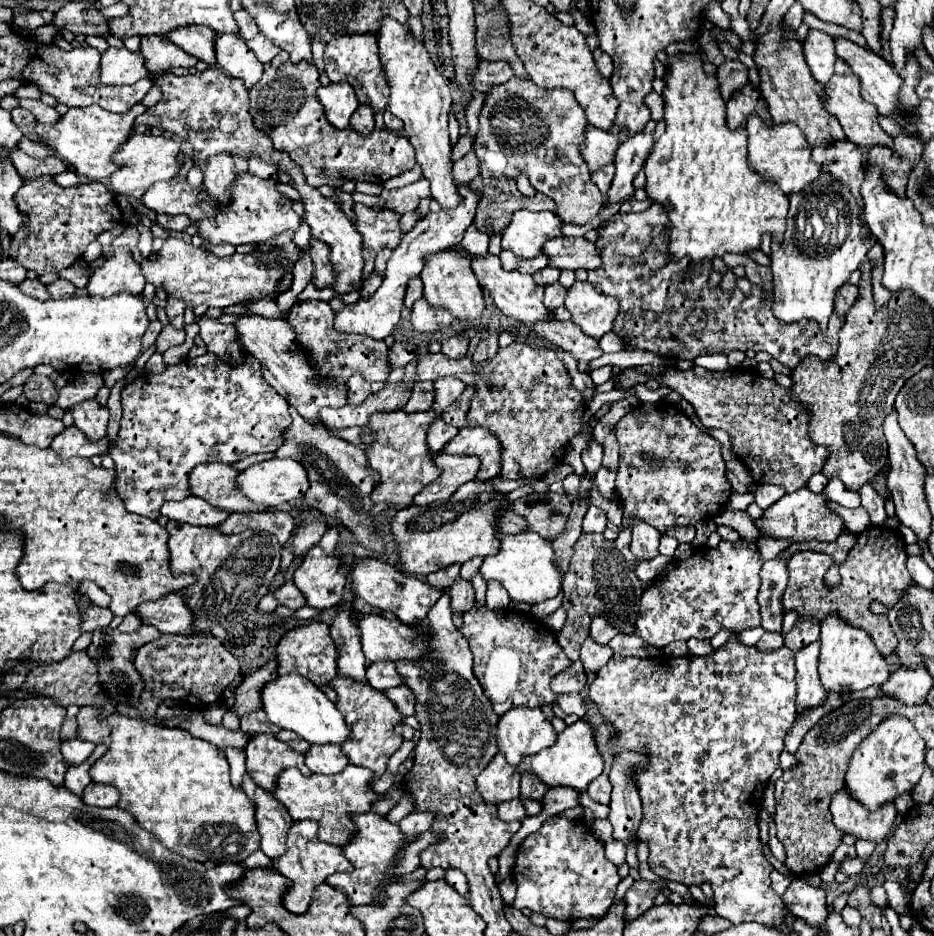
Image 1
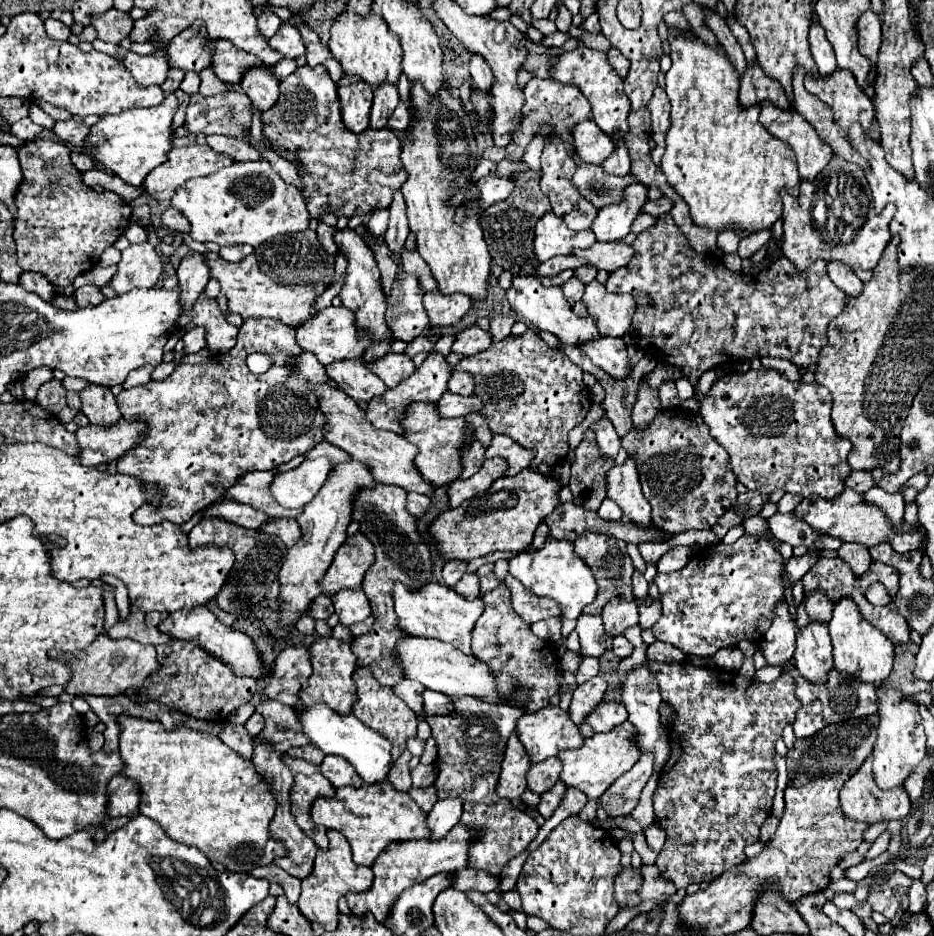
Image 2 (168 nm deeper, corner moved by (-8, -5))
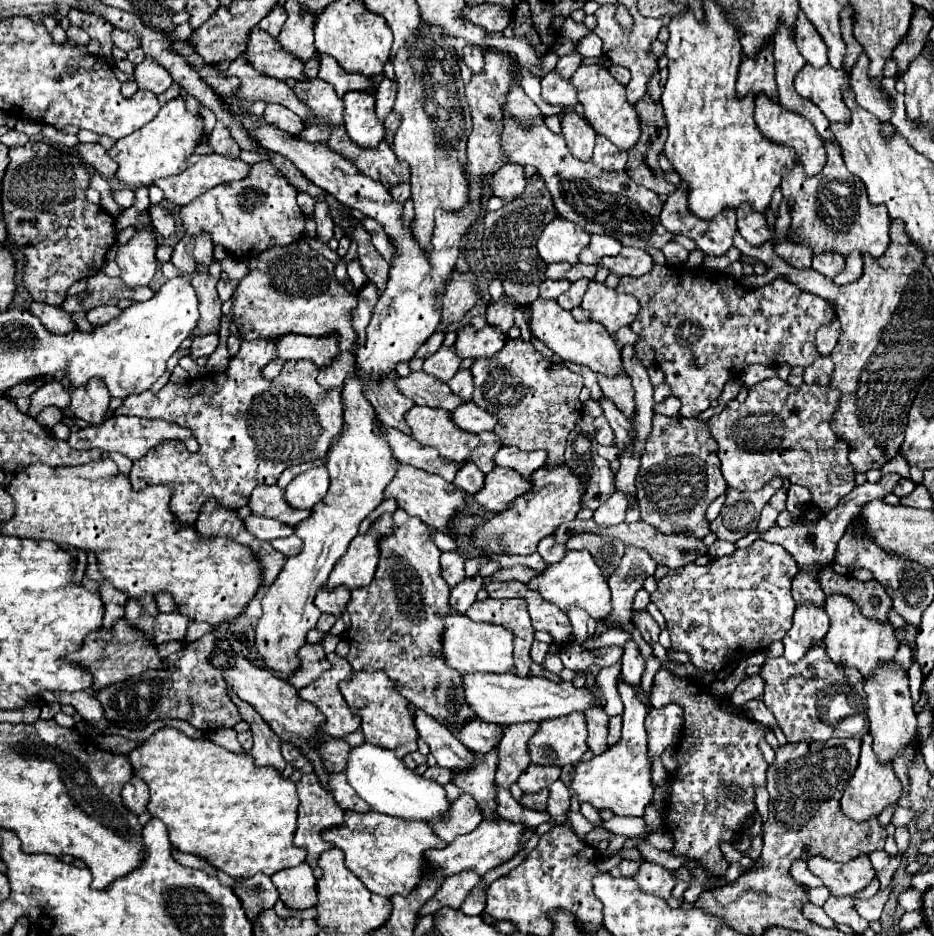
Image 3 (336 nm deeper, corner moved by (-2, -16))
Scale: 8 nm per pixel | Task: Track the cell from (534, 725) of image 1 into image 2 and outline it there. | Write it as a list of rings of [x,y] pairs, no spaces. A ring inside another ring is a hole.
[[[547,705],[535,713],[525,713],[517,723],[517,735],[525,745],[531,763],[559,755],[563,749],[579,749],[583,735],[561,707]]]

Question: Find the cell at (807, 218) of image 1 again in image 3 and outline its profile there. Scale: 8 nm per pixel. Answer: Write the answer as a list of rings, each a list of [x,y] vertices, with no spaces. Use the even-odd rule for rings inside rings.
[[[825,144],[825,148],[827,164],[817,176],[805,178],[801,166],[795,164],[793,172],[789,172],[789,176],[785,176],[785,180],[781,182],[783,198],[795,200],[795,204],[789,208],[789,234],[793,236],[795,244],[807,246],[815,256],[827,252],[841,256],[849,256],[851,252],[859,252],[861,256],[869,254],[873,258],[883,256],[889,244],[891,224],[885,206],[869,204],[865,186],[845,168],[841,152],[837,152],[837,148],[829,148],[829,144]]]

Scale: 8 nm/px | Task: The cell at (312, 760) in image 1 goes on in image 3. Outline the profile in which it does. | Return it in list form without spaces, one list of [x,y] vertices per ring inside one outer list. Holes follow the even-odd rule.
[[[331,772],[329,774],[329,792],[335,798],[335,802],[343,808],[343,810],[355,810],[355,812],[365,812],[371,810],[369,804],[365,804],[355,792],[353,788],[349,788],[345,774],[343,772]]]

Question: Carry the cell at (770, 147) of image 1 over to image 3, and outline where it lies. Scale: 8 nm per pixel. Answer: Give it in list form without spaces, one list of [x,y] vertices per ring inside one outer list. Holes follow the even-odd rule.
[[[755,96],[755,122],[765,138],[769,138],[771,142],[789,146],[797,152],[797,160],[803,166],[805,176],[815,176],[823,170],[825,146],[821,144],[821,138],[817,136],[817,132],[813,132],[813,124],[809,124],[809,120],[801,116],[793,116],[793,112],[785,112],[785,108],[781,108],[779,104],[773,104],[767,96]]]

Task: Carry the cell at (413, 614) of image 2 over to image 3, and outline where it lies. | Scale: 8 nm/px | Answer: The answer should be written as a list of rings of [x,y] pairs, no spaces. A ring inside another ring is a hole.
[[[449,614],[443,616],[443,620],[445,620],[445,632],[441,636],[441,650],[433,652],[433,656],[445,660],[445,664],[449,664],[459,672],[513,672],[513,632],[497,624],[473,622],[465,614]]]

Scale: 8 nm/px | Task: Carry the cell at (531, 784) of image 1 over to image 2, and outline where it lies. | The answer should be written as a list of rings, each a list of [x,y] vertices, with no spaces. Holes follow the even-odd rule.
[[[549,757],[547,761],[541,761],[539,765],[531,765],[527,773],[527,787],[539,795],[549,791],[559,779],[559,769],[563,767],[559,765],[557,757]]]

